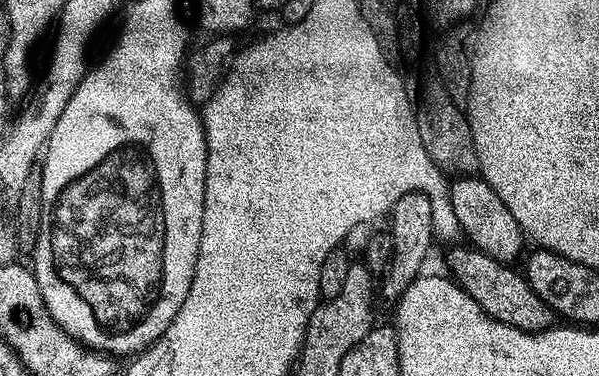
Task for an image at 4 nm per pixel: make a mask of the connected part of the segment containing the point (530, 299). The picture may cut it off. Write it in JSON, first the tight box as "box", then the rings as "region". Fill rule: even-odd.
{"box":[449,245,555,331],"region":[[[457,245],[449,255],[452,278],[464,289],[492,319],[503,321],[520,331],[548,331],[554,326],[555,313],[520,270],[487,257],[482,251]]]}

